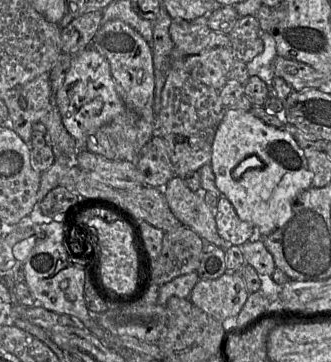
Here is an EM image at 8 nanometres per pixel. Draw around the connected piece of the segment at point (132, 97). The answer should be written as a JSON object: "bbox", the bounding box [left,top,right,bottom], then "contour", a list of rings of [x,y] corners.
{"bbox":[82,19,175,189],"contour":[[[114,19],[100,26],[91,47],[107,59],[114,82],[121,92],[124,111],[90,135],[82,149],[112,161],[135,162],[143,185],[163,189],[175,173],[166,141],[153,136],[155,73],[151,45],[131,26]]]}

